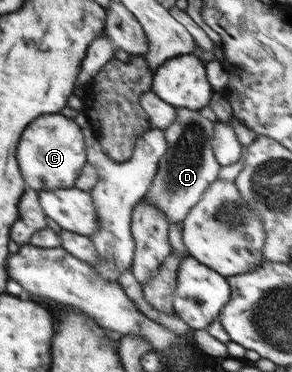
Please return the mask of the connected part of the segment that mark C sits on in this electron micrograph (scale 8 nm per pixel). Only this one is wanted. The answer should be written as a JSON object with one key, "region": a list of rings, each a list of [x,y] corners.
{"region":[[[60,113],[40,115],[24,129],[16,156],[26,187],[37,191],[72,188],[87,162],[85,138],[74,119]]]}

